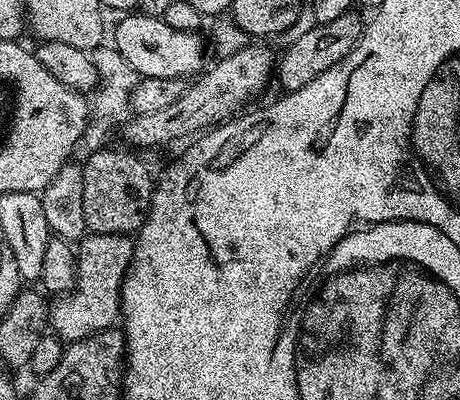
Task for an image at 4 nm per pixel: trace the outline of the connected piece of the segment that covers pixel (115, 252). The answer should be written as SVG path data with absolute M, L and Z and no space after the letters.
M92 234L78 243L79 279L70 294L50 307L49 326L64 343L80 342L102 330L112 329L120 321L121 292L127 269L135 255L135 238L130 234Z

